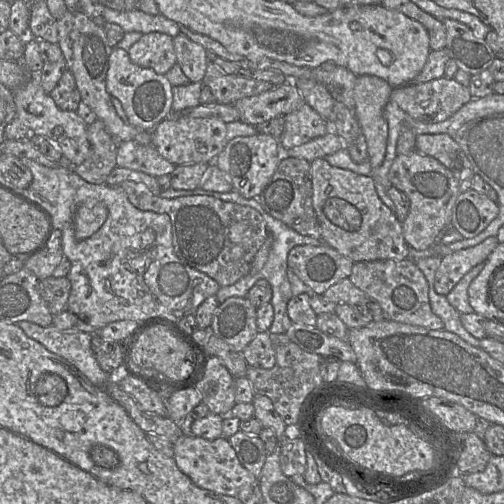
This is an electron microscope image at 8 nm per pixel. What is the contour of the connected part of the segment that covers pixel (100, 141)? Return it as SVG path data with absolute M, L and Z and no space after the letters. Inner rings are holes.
M99 119L87 126L87 137L90 144L87 158L81 164L71 167L83 180L92 184L104 184L117 166L118 141L108 133Z

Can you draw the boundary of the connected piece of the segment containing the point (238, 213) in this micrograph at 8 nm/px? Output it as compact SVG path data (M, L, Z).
M123 181L118 186L137 209L167 214L176 255L192 269L214 279L220 287L232 285L249 274L252 261L268 236L263 217L251 207L202 195L161 198L133 181Z

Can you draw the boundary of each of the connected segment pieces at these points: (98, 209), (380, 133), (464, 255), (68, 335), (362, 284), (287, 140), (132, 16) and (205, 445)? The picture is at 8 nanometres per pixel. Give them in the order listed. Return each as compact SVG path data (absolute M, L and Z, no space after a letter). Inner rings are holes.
M87 200L80 205L73 217L75 238L79 241L93 235L107 219L108 210L104 203Z
M371 75L357 76L353 88L353 99L354 115L360 126L361 134L366 141L368 161L372 168L372 179L376 193L383 204L395 213L394 204L387 195L387 187L382 185L378 179L378 168L385 158L388 137L388 126L384 117L384 108L390 100L393 89L389 83L379 77Z
M491 236L476 246L444 256L436 270L435 292L446 296L468 271L484 263L498 244L496 236Z
M20 321L16 324L28 337L67 361L91 384L105 389L111 378L117 378L117 375L110 375L100 367L91 348L93 334L66 332L54 325L42 327L29 321Z
M404 259L355 262L348 279L379 304L383 319L431 330L444 328L441 319L431 310L427 281L414 261Z
M306 103L284 116L284 130L279 139L283 149L300 146L325 135L330 124Z
M105 8L102 17L106 22L119 25L124 32L160 32L175 37L180 34L181 29L178 23L160 13L150 15L139 9L117 11Z
M184 432L174 443L174 459L179 469L198 487L219 495L233 496L241 502L252 494L258 479L239 461L228 438L220 436L213 440Z

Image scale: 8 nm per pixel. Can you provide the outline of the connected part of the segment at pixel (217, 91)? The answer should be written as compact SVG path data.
M210 60L202 84L210 88L217 104L234 104L237 100L271 90L275 85L241 76L228 75Z

